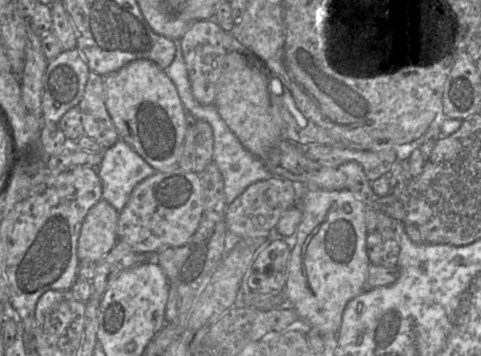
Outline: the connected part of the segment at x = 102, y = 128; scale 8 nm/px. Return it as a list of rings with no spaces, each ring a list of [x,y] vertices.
[[[90,72],[78,107],[85,135],[103,149],[108,149],[120,138],[105,106],[103,79],[99,74]]]

